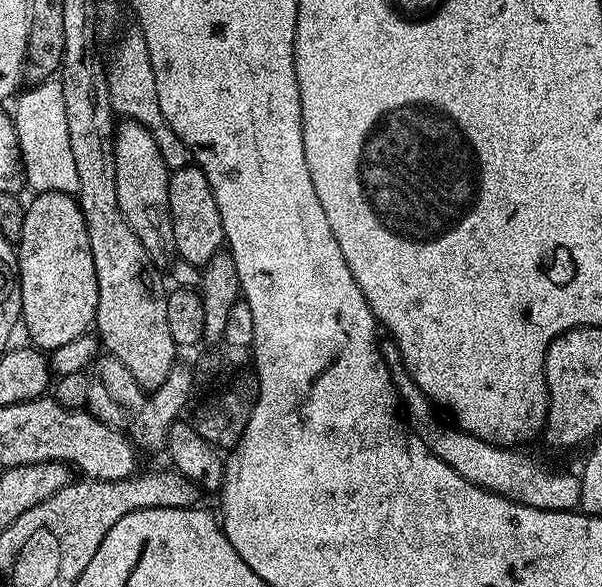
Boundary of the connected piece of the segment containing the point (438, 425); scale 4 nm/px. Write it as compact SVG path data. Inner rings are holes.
M390 336L379 339L382 360L390 372L390 376L396 385L396 393L400 395L403 409L406 411L406 421L412 428L412 433L442 460L442 464L450 464L462 480L466 480L475 486L481 486L484 490L491 490L494 494L501 494L511 502L520 502L524 506L533 506L539 510L553 510L562 512L563 510L575 511L580 506L582 496L582 484L580 474L558 474L554 470L543 470L540 466L535 466L526 455L520 454L519 449L495 446L470 432L461 430L459 426L451 421L443 422L436 413L437 407L414 384L406 364L402 360L402 352L398 344Z

